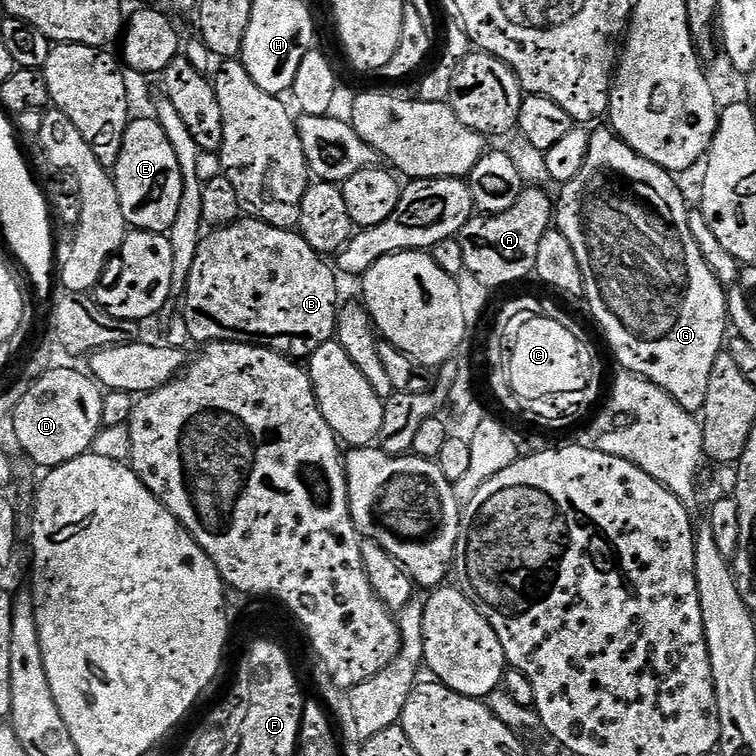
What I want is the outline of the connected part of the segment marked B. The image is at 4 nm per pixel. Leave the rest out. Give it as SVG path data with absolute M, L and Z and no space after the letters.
M240 218L235 223L209 231L200 241L182 297L182 317L197 345L217 342L257 344L259 348L269 348L300 362L312 357L318 346L335 337L338 305L341 303L335 275L333 265L312 249L299 231Z

